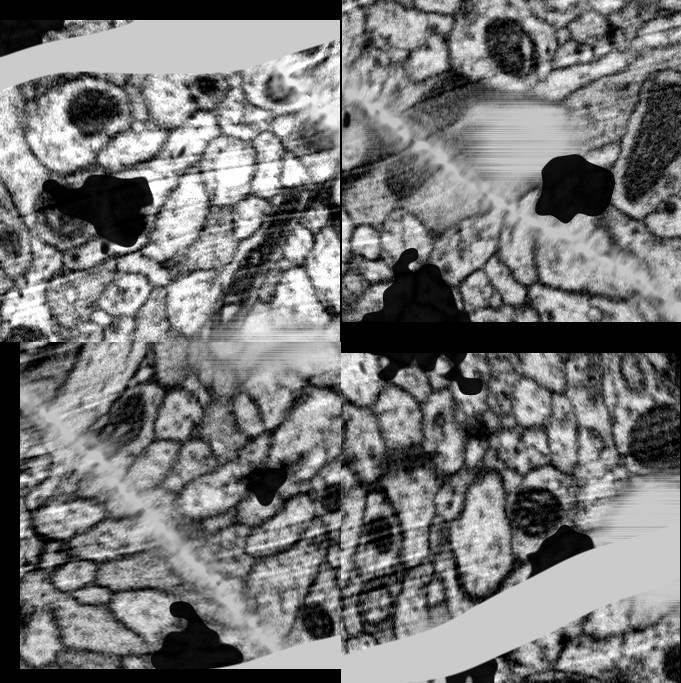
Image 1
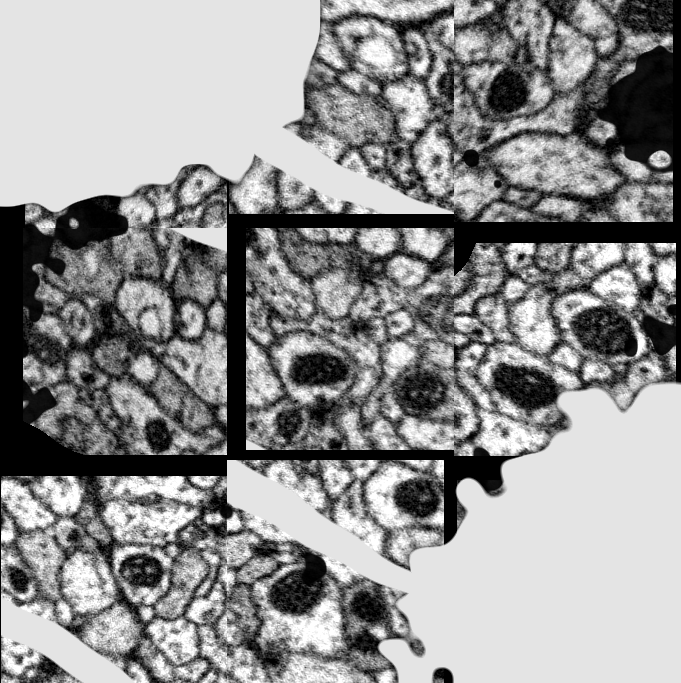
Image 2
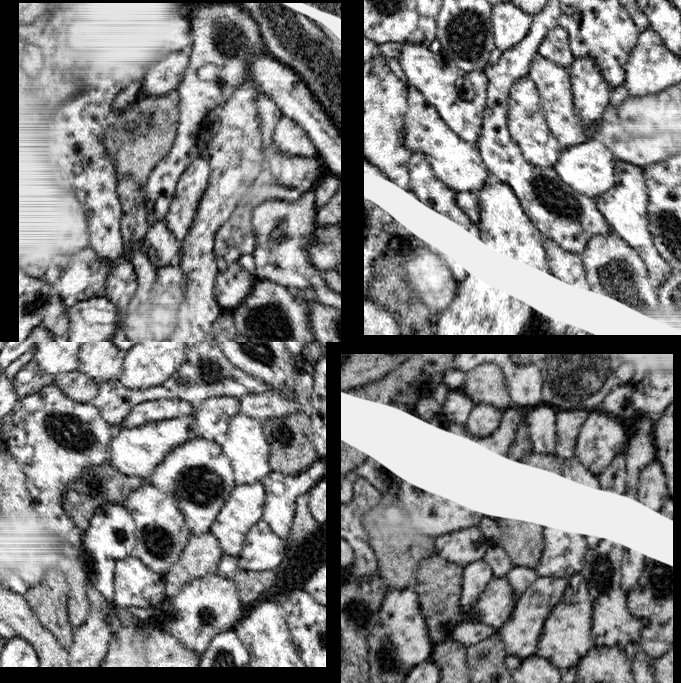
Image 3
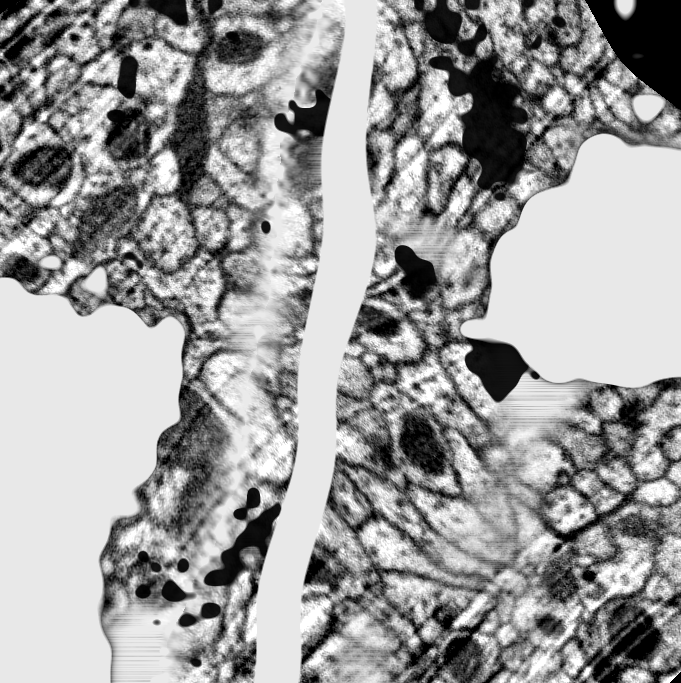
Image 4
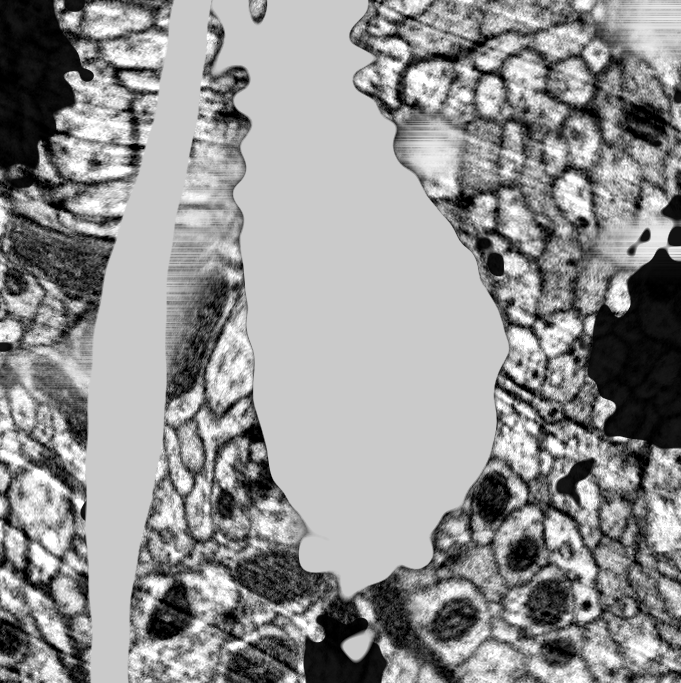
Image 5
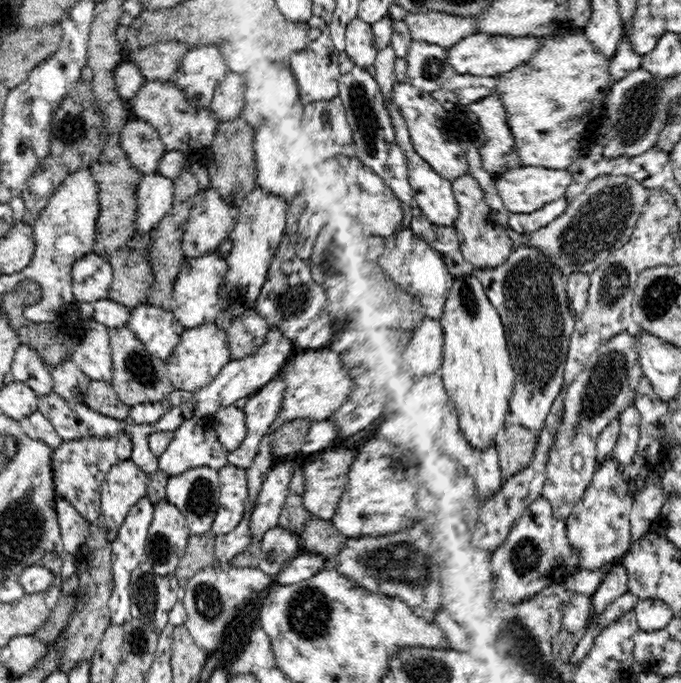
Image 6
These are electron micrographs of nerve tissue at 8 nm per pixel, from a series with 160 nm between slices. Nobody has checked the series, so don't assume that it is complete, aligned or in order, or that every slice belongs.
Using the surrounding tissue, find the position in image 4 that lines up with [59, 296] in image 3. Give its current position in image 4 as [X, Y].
[109, 165]

